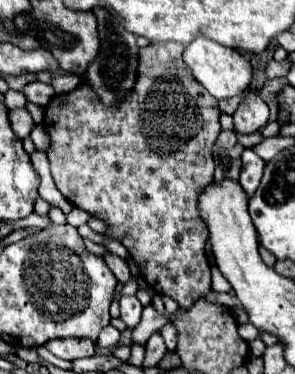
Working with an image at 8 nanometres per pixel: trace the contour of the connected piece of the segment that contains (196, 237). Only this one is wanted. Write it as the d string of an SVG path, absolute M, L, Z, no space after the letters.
M149 43L147 47L139 49L139 67L137 67L137 85L133 87L133 93L129 93L129 97L123 97L123 101L117 105L117 113L109 113L109 109L105 109L105 105L101 105L101 101L97 101L97 95L93 93L93 89L89 89L85 85L85 79L77 85L77 89L69 91L69 93L63 93L63 95L55 95L49 105L45 107L45 121L43 121L43 127L49 135L49 149L47 149L47 157L49 157L49 163L51 163L51 171L53 171L53 179L55 179L55 185L57 189L79 209L85 209L89 211L91 215L103 219L109 229L107 229L107 235L115 237L117 241L121 241L127 251L129 251L129 257L139 265L139 271L141 271L141 277L147 281L147 285L161 293L161 295L167 295L171 297L173 301L177 301L177 305L181 309L189 309L199 297L207 295L211 291L211 267L209 267L209 261L205 257L205 243L209 239L209 233L207 233L207 227L205 223L201 221L199 213L197 213L197 195L201 193L201 189L213 181L213 169L215 169L215 163L213 163L213 155L211 155L211 147L221 131L221 125L219 125L219 115L221 111L217 111L217 99L209 95L209 91L193 77L193 73L189 73L189 67L185 65L183 61L183 45L177 45L177 43Z

